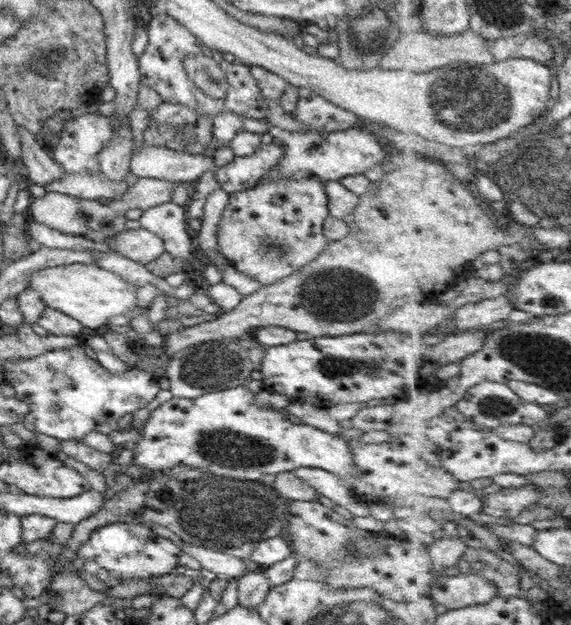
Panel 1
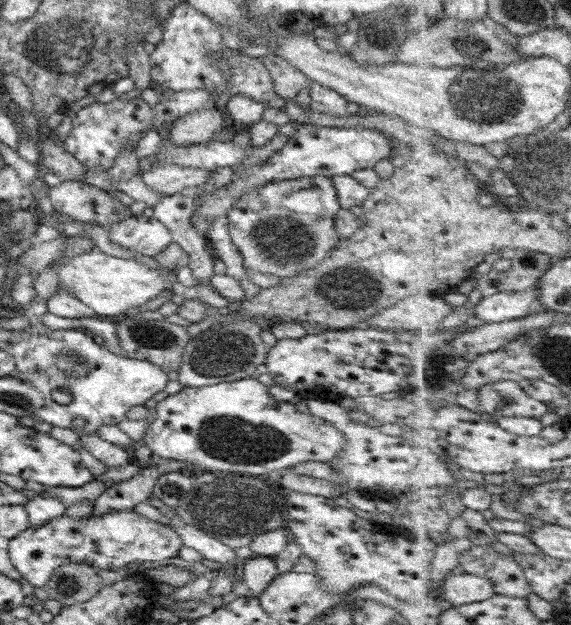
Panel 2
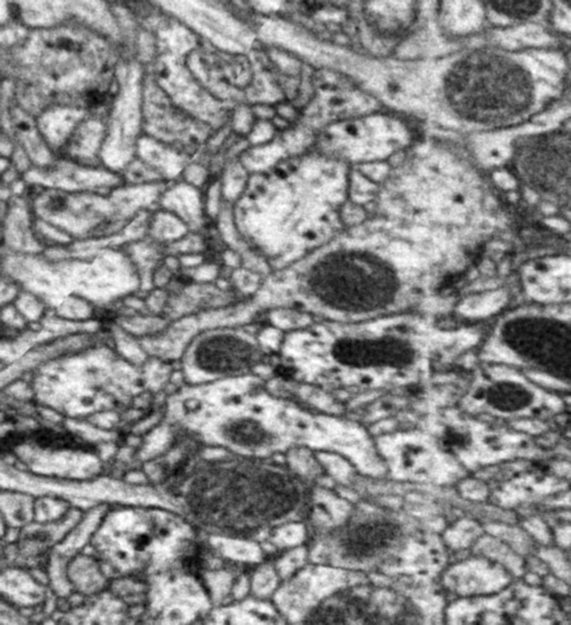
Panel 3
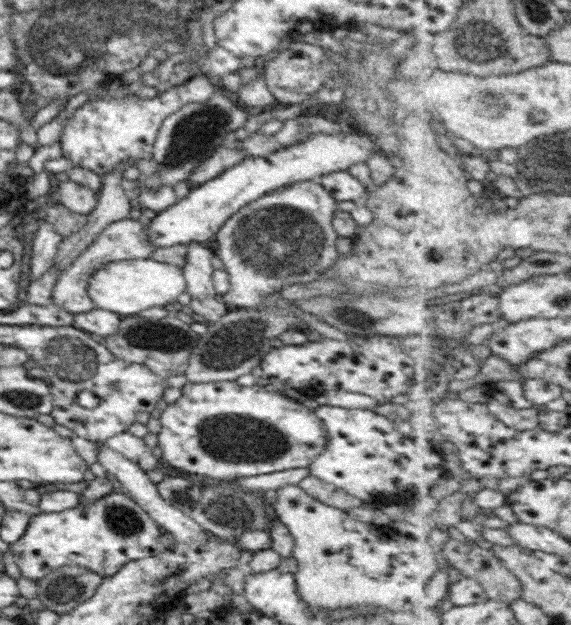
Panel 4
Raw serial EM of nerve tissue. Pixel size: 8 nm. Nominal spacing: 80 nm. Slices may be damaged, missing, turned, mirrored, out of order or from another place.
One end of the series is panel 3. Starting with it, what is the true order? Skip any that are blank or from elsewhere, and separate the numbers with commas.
3, 1, 2, 4

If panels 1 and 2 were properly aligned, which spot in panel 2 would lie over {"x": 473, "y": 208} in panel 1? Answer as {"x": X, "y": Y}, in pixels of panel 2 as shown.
{"x": 484, "y": 204}

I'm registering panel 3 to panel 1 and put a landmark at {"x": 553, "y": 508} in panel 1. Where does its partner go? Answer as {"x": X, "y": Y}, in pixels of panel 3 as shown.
{"x": 565, "y": 497}

